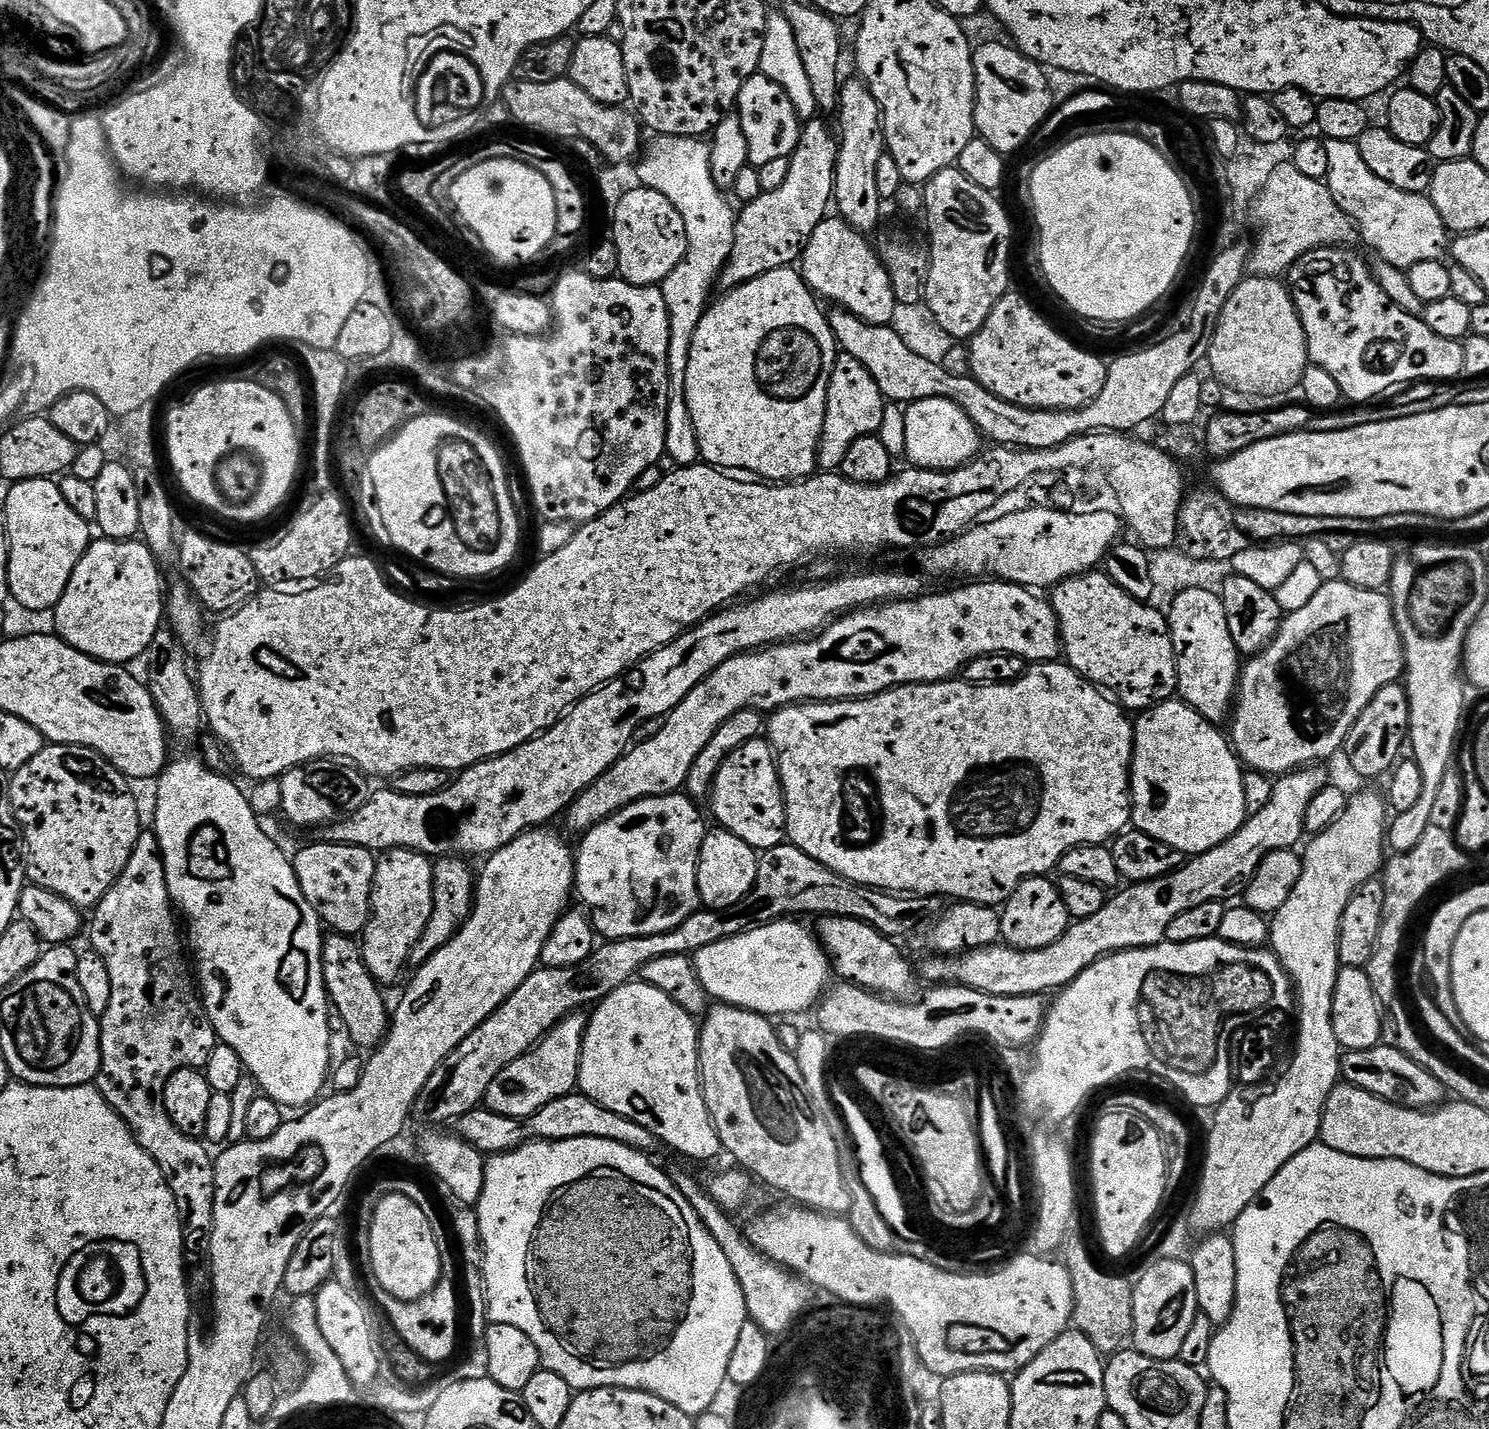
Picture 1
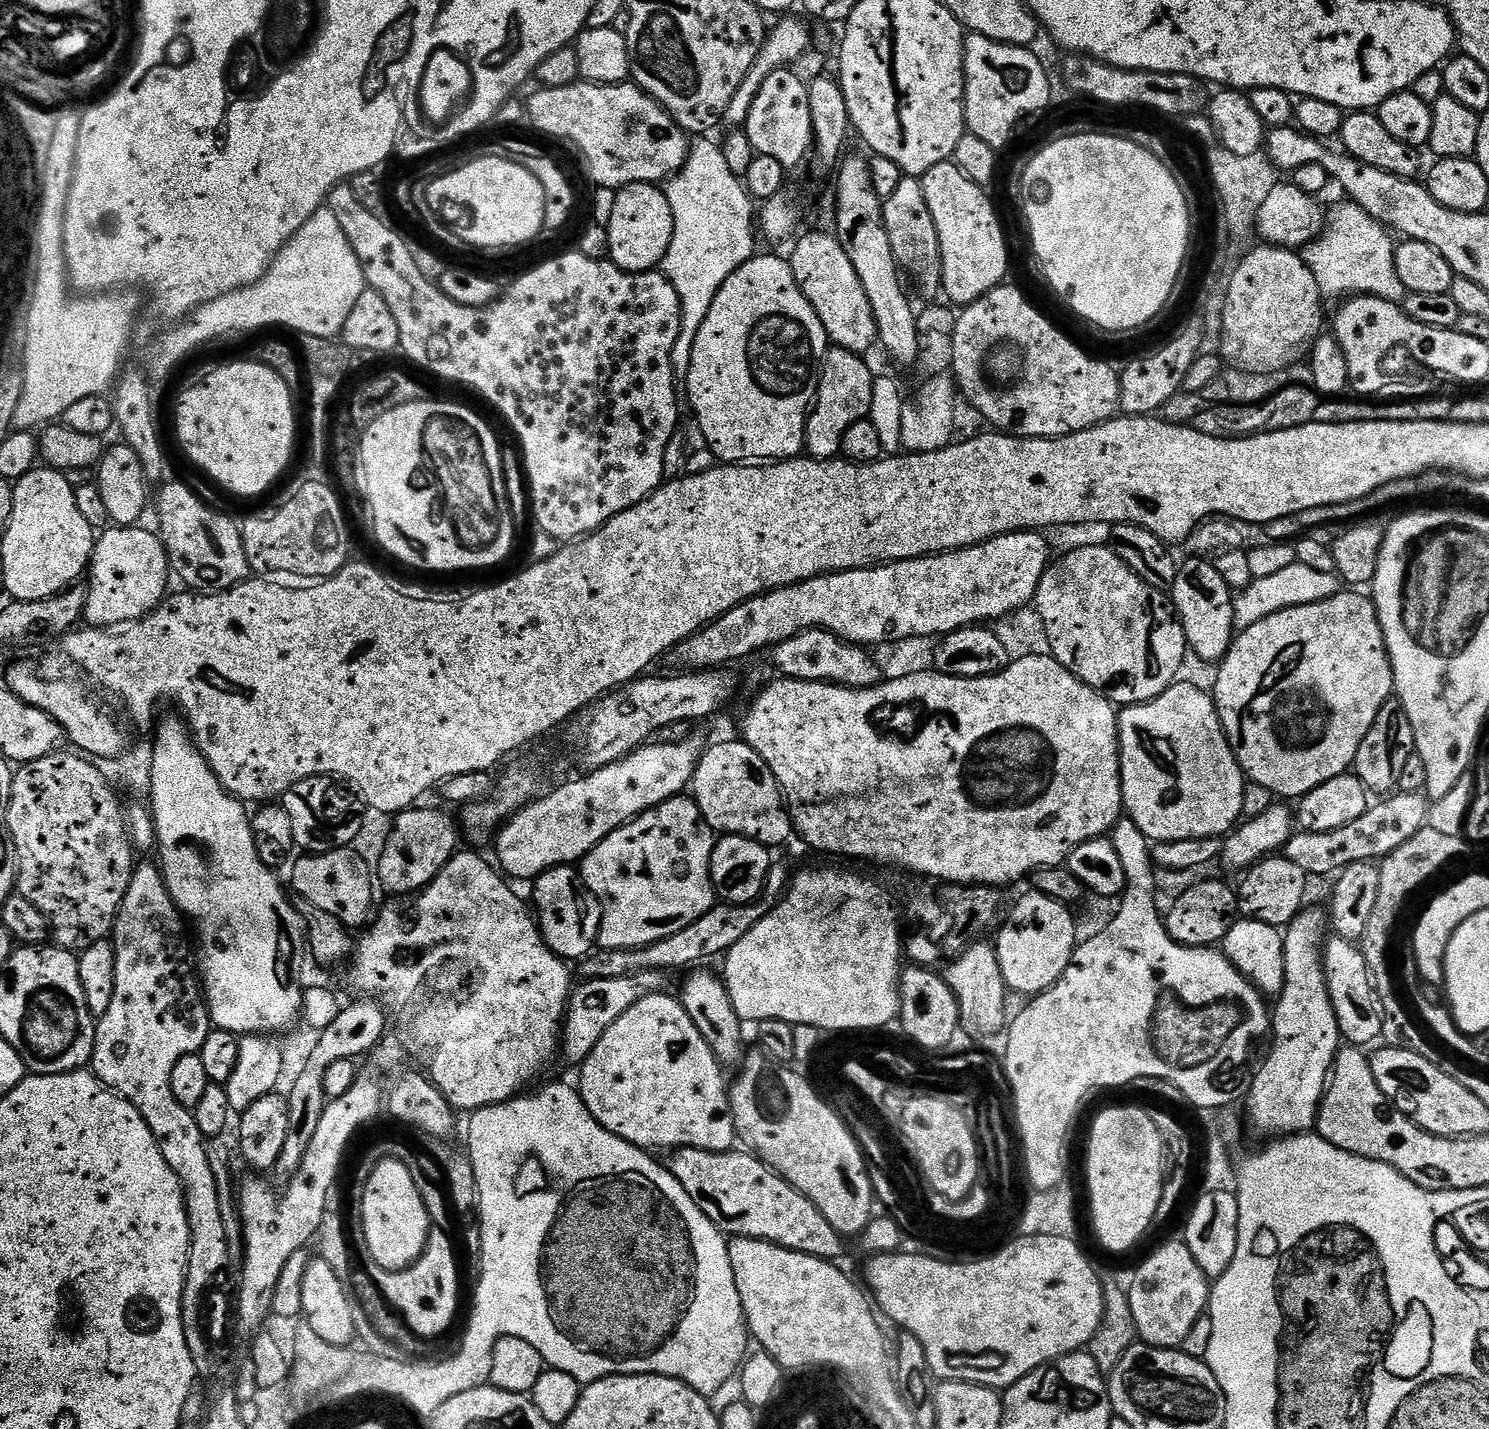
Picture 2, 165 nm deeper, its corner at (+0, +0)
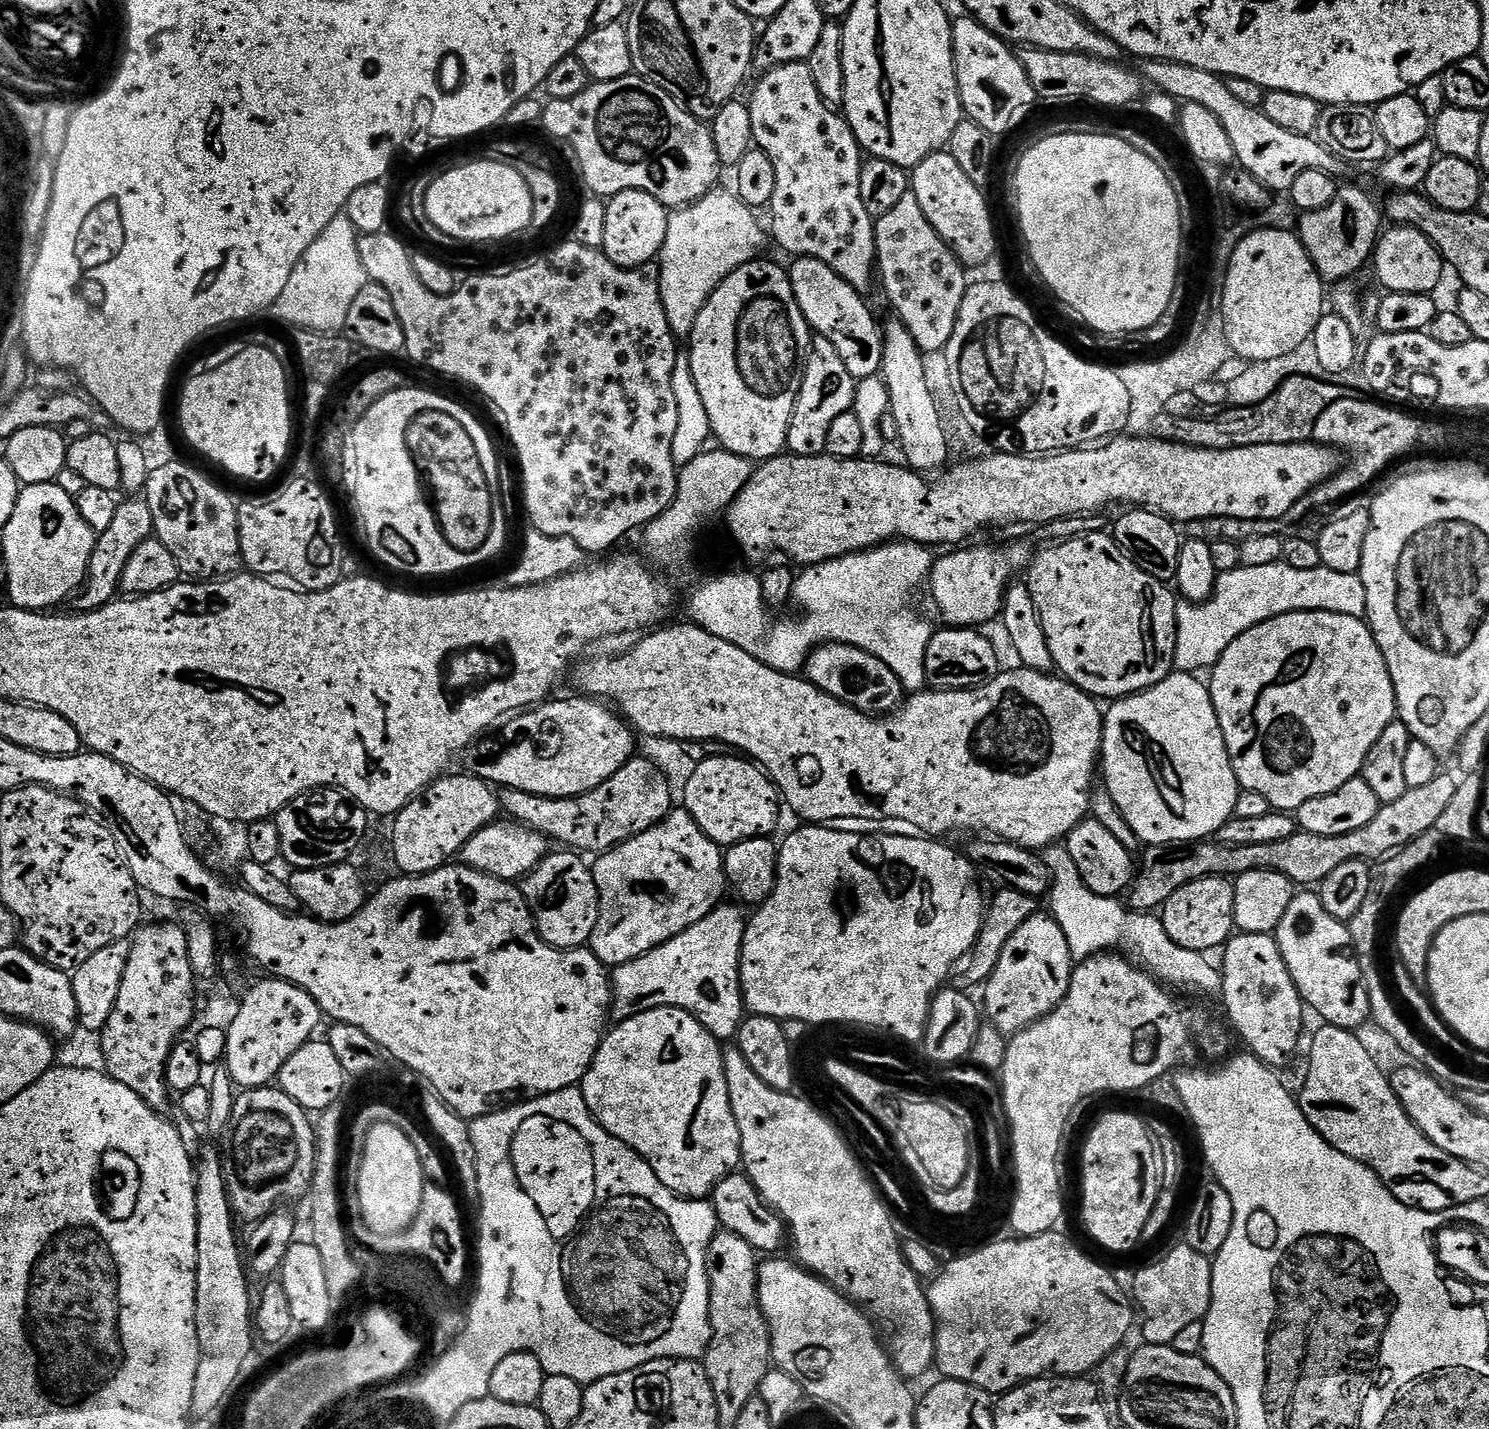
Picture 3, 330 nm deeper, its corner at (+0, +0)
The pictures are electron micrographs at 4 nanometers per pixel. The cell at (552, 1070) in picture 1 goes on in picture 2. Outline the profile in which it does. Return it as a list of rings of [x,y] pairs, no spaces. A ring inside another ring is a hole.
[[[636,972],[632,976],[622,978],[585,979],[580,982],[584,984],[577,983],[568,998],[566,1019],[562,1025],[562,1056],[564,1052],[565,1058],[570,1063],[576,1064],[575,1066],[583,1065],[585,1058],[594,1050],[594,1046],[598,1046],[602,1034],[606,1030],[610,1030],[610,1026],[614,1026],[614,1022],[618,1018],[622,1018],[622,1014],[626,1014],[626,1010],[630,1010],[630,1006],[634,1006],[642,998],[655,996],[665,991],[664,980],[666,980],[666,976],[663,972]]]

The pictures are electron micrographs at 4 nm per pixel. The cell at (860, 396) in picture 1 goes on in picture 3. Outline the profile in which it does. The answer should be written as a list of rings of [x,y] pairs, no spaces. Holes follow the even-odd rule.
[[[816,336],[804,362],[802,386],[790,418],[787,451],[791,455],[823,456],[827,453],[826,437],[830,434],[830,425],[841,414],[855,409],[857,383],[850,370],[846,370],[842,358],[838,358],[838,350],[834,350],[826,338]]]

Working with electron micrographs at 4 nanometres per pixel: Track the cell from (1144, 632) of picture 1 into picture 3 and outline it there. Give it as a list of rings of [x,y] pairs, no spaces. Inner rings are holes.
[[[1107,531],[1087,532],[1085,536],[1075,536],[1072,540],[1062,540],[1044,547],[1048,548],[1042,549],[1041,552],[1039,549],[1033,555],[1032,563],[1026,569],[1026,583],[1030,594],[1034,598],[1034,606],[1038,606],[1042,630],[1046,634],[1046,642],[1050,646],[1055,671],[1063,679],[1068,680],[1076,688],[1087,692],[1093,698],[1101,698],[1100,696],[1112,696],[1111,698],[1132,696],[1136,692],[1145,692],[1146,689],[1154,687],[1158,682],[1162,682],[1167,678],[1169,672],[1173,671],[1174,668],[1172,659],[1176,649],[1176,606],[1178,600],[1173,589],[1165,581],[1154,578],[1150,574],[1146,574],[1146,570],[1139,568],[1116,545],[1115,539]]]

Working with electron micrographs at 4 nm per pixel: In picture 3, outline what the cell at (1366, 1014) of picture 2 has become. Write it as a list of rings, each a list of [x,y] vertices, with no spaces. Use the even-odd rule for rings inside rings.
[[[1297,891],[1274,935],[1298,994],[1311,1011],[1313,1008],[1321,1016],[1323,1023],[1353,1030],[1360,1030],[1364,1023],[1369,1023],[1370,998],[1360,963],[1354,955],[1348,925],[1322,906],[1315,891]]]

